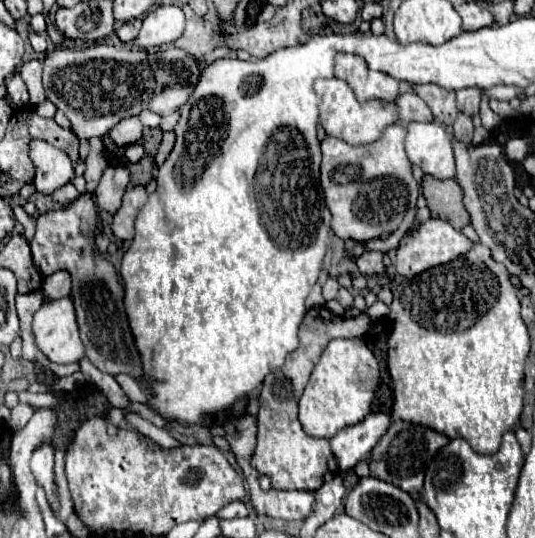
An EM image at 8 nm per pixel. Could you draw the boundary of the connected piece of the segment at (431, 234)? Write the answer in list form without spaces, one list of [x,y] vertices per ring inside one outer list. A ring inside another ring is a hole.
[[[431,218],[421,224],[413,234],[401,238],[393,264],[401,276],[413,278],[433,266],[441,266],[455,260],[457,256],[463,256],[465,252],[469,252],[469,248],[473,248],[473,242],[461,230],[455,230],[451,224],[445,224],[445,220]]]

